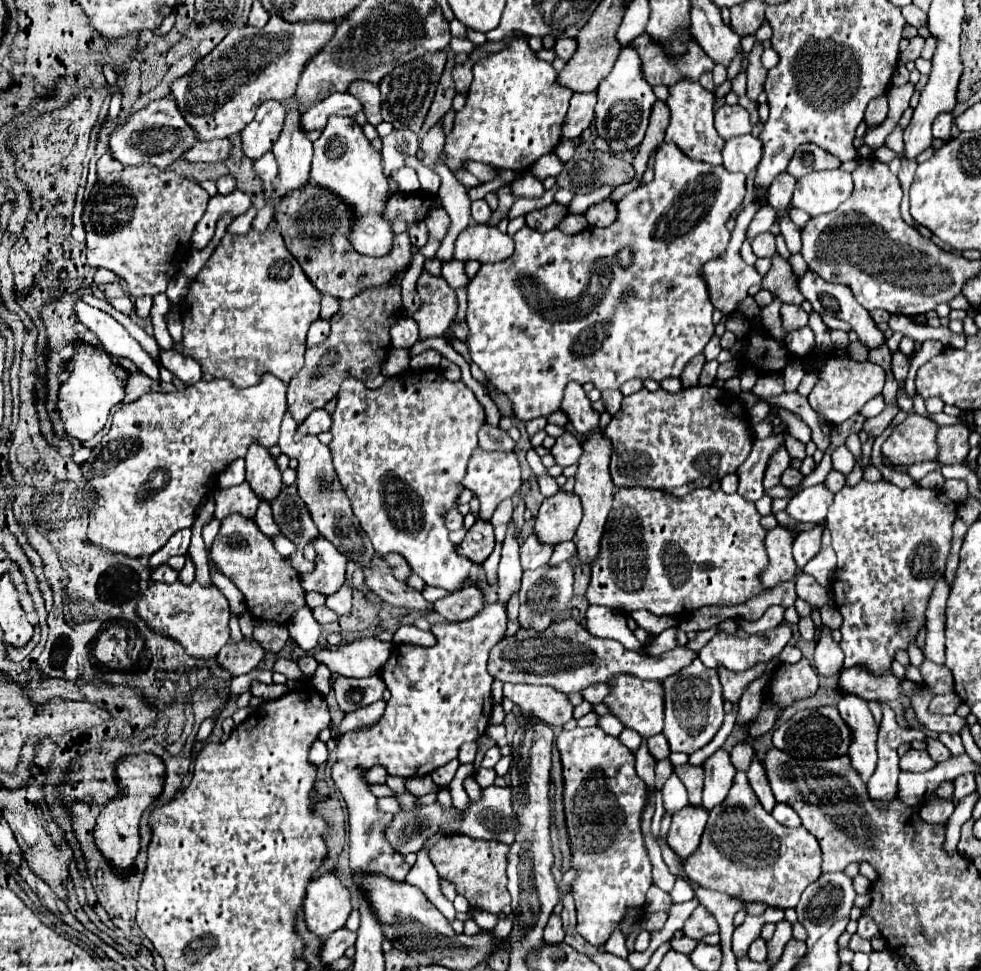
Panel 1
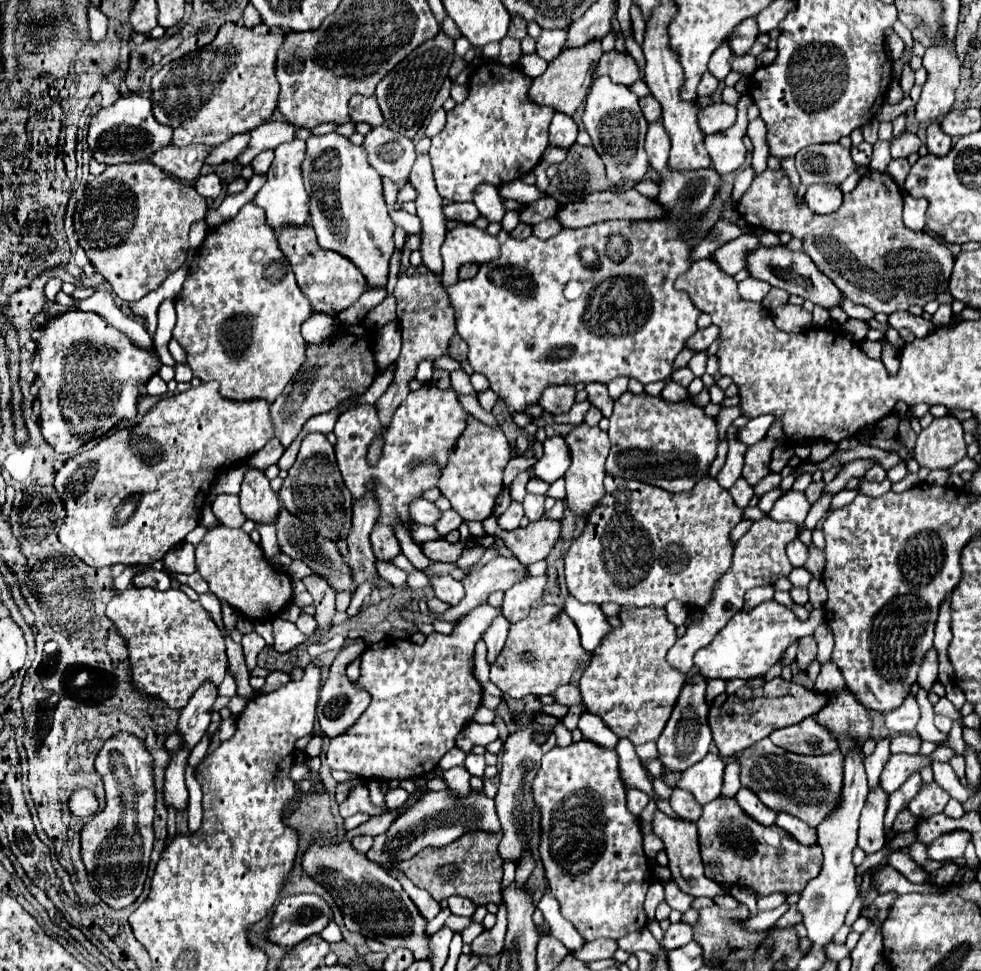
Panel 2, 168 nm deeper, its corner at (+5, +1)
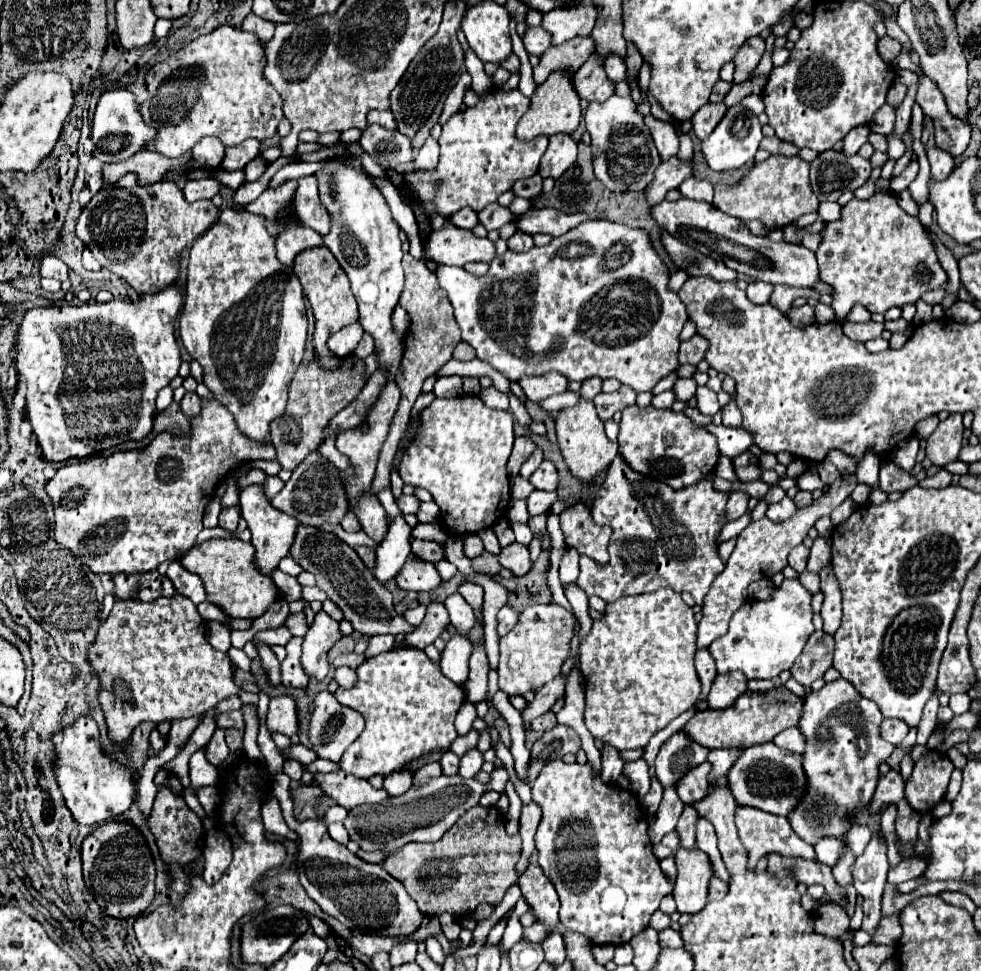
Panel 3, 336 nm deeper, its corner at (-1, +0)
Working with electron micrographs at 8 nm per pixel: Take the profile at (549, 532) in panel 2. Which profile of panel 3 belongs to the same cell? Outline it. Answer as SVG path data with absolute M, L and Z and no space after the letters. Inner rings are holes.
M511 543L509 547L501 549L499 561L503 567L513 571L517 577L529 573L529 569L533 567L533 561L529 557L529 547L523 543Z

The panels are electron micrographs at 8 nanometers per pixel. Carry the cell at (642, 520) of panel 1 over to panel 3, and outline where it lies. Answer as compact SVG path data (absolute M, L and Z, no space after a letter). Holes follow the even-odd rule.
M615 457L591 509L597 525L613 529L607 545L609 563L597 563L591 557L581 555L577 587L581 587L587 597L597 595L607 603L625 595L653 593L661 587L671 587L677 593L689 591L695 603L703 605L703 597L713 579L725 569L725 563L719 557L717 537L727 525L727 501L729 493L715 489L713 477L687 489L673 491L655 479L627 469L623 459Z

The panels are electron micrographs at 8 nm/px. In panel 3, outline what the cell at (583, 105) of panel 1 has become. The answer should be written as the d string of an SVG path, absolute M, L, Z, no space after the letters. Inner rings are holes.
M555 133L549 137L549 147L541 159L539 175L541 177L559 177L567 167L577 159L577 141L567 133Z

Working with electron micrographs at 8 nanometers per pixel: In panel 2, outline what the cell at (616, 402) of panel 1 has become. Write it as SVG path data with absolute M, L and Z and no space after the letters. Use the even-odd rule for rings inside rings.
M587 384L585 392L587 392L587 400L593 406L597 406L605 418L609 418L613 412L613 400L611 400L607 388L603 384Z

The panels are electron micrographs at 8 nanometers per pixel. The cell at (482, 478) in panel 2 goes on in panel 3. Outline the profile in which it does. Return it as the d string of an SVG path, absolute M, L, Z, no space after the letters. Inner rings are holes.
M463 395L455 399L435 399L429 409L423 411L423 437L407 449L401 461L399 475L405 483L427 489L435 503L441 507L441 523L451 535L477 533L493 527L507 511L511 501L509 495L509 473L507 459L513 447L513 417L507 411L489 409L479 397Z

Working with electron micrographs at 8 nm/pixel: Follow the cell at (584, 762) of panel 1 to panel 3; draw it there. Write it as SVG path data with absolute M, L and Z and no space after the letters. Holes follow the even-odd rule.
M563 759L549 761L531 783L533 801L541 807L543 817L535 835L537 863L545 875L553 881L561 899L561 923L565 929L585 935L597 945L621 945L631 941L633 935L649 925L651 915L659 909L659 901L673 891L659 867L659 859L653 855L653 847L647 835L649 823L645 813L639 809L637 797L617 785L609 785L593 771L589 763L565 763Z

